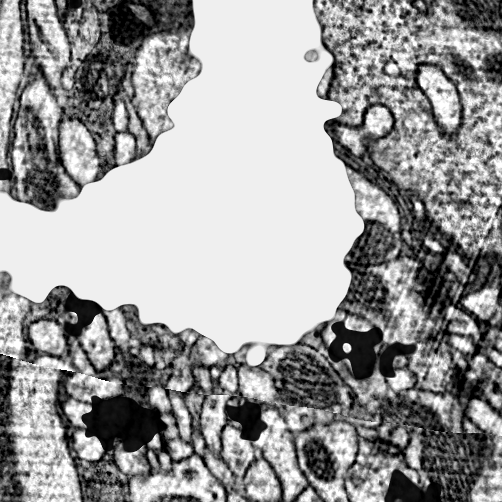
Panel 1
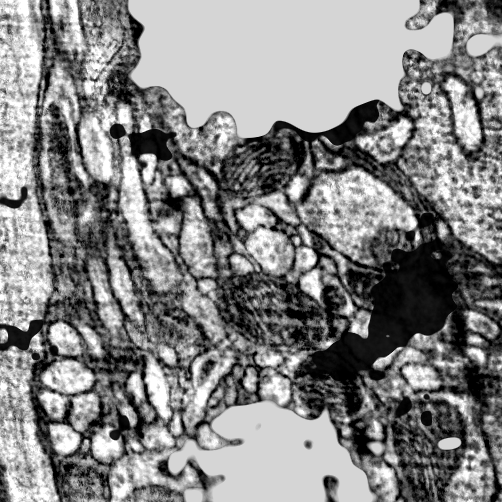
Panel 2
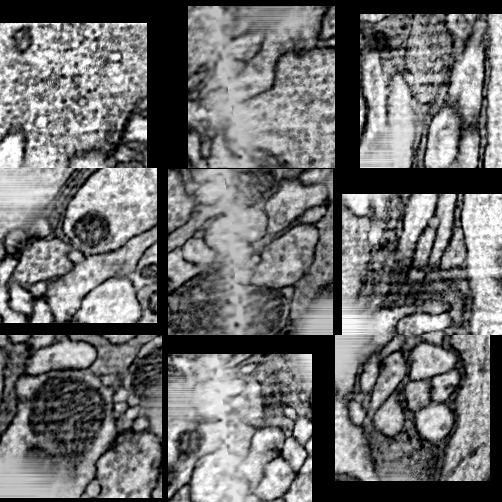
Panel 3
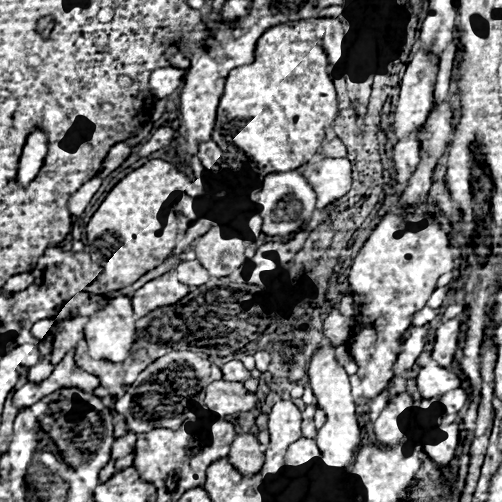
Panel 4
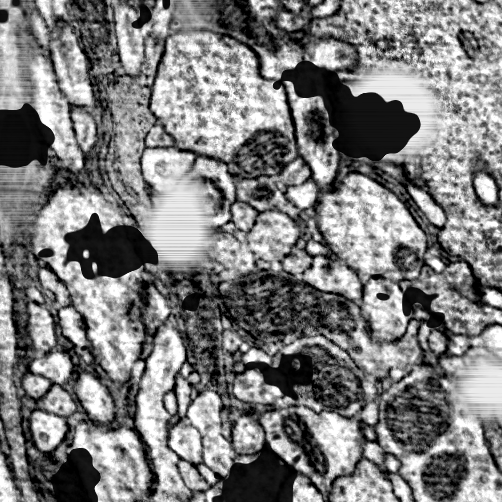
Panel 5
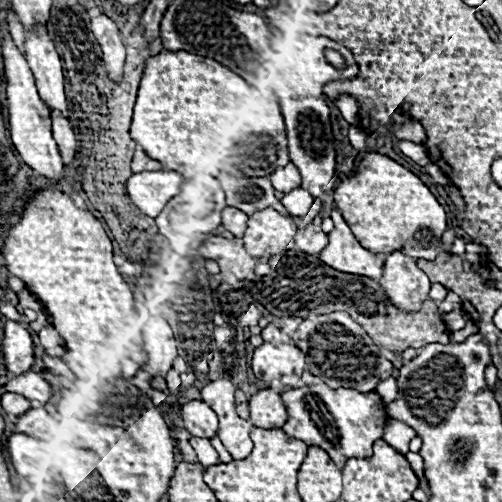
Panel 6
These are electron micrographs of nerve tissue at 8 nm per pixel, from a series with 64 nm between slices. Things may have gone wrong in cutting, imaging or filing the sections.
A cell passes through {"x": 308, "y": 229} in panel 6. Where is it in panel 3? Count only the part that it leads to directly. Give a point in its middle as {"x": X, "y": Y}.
{"x": 195, "y": 250}

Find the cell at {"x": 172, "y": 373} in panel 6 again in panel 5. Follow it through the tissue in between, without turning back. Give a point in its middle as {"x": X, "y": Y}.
{"x": 183, "y": 391}

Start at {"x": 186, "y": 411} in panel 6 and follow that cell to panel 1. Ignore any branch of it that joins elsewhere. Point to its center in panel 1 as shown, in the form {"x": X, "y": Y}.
{"x": 238, "y": 452}

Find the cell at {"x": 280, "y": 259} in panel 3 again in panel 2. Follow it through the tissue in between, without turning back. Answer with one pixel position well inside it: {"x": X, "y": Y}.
{"x": 197, "y": 241}

